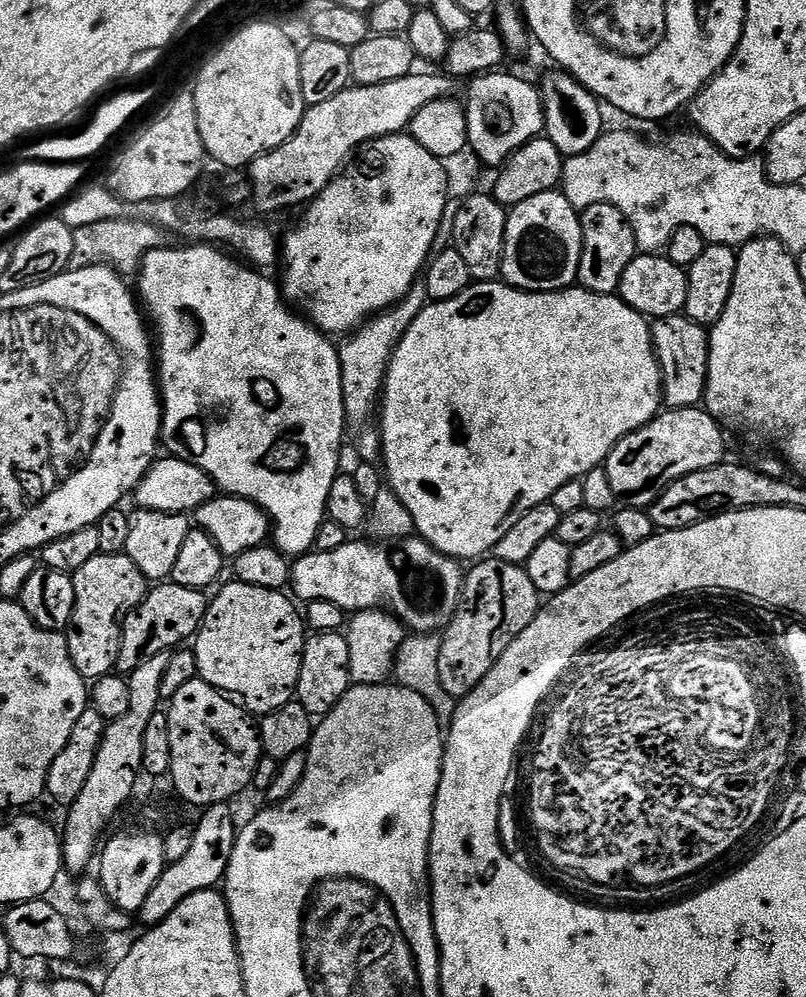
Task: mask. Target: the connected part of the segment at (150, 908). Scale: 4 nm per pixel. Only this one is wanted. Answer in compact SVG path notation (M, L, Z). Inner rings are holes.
M227 803L211 804L199 813L200 821L194 824L194 842L190 845L190 850L173 864L167 865L164 872L158 878L154 890L150 890L150 895L146 902L142 902L138 913L144 926L155 926L161 924L190 894L198 894L207 888L216 888L223 881L226 870L230 866L230 854L234 854L236 845L236 833L238 823L232 817L232 812Z

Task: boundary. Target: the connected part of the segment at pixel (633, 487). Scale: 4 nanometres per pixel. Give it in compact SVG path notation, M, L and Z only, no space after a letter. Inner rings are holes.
M703 407L661 411L649 424L617 442L608 455L606 467L617 501L629 508L651 508L674 482L725 459L723 434L721 425Z

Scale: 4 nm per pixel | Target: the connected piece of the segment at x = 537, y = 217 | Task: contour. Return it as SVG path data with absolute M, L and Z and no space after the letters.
M563 191L534 194L509 211L500 263L503 283L521 292L562 292L577 283L581 258L580 212L570 206Z

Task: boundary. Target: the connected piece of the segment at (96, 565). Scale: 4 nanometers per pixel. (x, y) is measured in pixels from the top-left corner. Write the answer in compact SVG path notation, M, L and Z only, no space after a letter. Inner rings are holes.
M101 554L90 558L82 570L75 572L72 581L74 614L66 632L70 662L74 662L74 670L82 674L85 682L95 682L116 672L124 619L143 602L150 591L150 584L144 579L142 570L138 570L138 566L134 566L126 554Z

